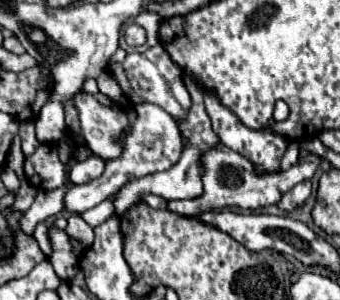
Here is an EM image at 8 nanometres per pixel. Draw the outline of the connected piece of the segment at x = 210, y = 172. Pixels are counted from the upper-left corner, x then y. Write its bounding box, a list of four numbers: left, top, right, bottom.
[167,145,321,217]

